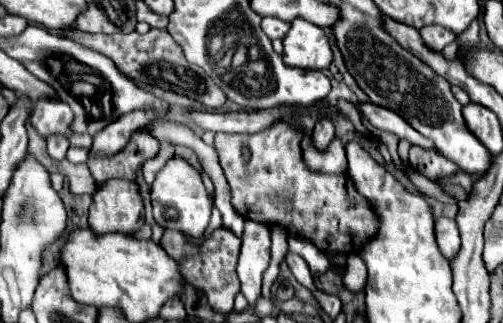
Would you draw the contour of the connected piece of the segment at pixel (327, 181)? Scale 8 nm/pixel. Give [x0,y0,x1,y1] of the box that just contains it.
[214,120,378,254]

